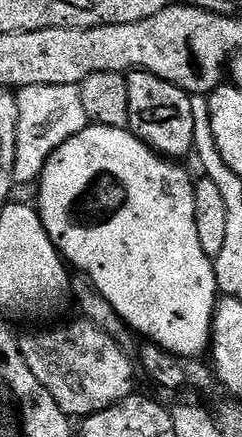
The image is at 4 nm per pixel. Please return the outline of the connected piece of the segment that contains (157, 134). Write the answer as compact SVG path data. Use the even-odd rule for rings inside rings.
M148 71L126 72L129 85L129 121L127 127L158 155L172 161L183 161L195 150L193 105L187 92Z

